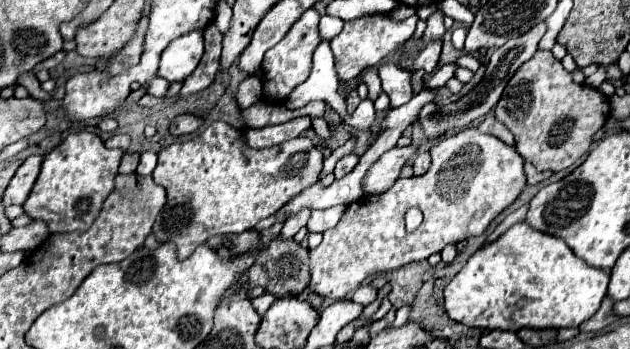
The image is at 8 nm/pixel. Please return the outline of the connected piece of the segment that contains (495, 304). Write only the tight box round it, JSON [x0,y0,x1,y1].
[445,221,609,331]

